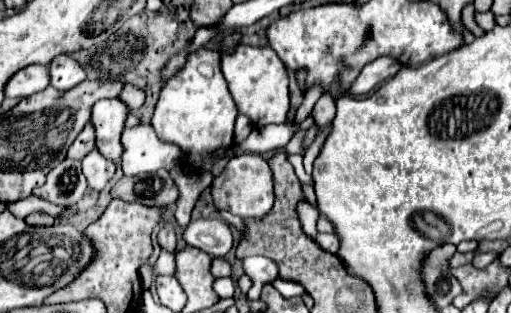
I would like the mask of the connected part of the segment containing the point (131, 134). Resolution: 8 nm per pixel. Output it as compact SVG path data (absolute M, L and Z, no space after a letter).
M140 122L134 128L124 128L120 140L124 148L120 166L126 176L146 174L160 168L172 170L182 158L180 148L158 140L152 124Z

